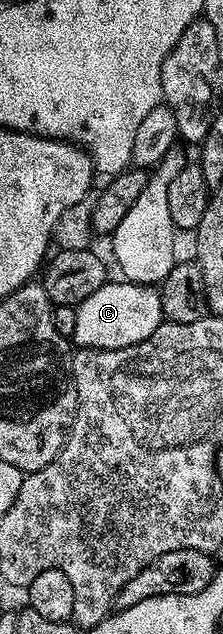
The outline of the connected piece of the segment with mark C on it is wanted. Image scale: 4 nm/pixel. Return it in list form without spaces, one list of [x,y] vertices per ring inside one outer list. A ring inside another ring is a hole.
[[[122,279],[108,280],[89,299],[80,303],[75,311],[77,327],[75,328],[74,344],[81,349],[120,349],[133,347],[159,325],[164,324],[165,318],[161,307],[161,295],[154,285],[134,285],[132,281]]]

